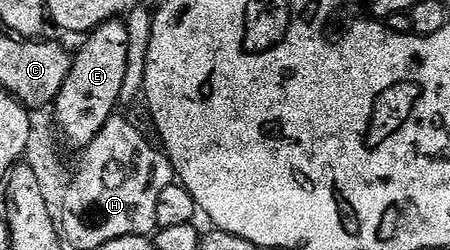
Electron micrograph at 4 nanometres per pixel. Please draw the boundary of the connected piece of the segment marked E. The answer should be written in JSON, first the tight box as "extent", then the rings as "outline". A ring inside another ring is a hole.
{"extent":[54,18,130,149],"outline":[[[119,18],[95,27],[85,39],[88,40],[81,45],[80,52],[72,55],[72,68],[54,104],[59,134],[64,134],[65,141],[77,149],[88,147],[117,110],[122,81],[126,81],[126,61],[130,57],[128,24]]]}

